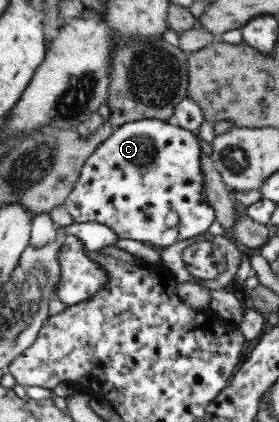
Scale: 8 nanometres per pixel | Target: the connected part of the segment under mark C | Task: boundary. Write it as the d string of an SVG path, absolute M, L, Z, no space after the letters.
M141 119L113 128L87 157L80 174L62 203L75 223L95 222L106 225L121 239L135 239L149 246L162 248L195 237L214 220L214 211L206 200L196 134L157 119Z

